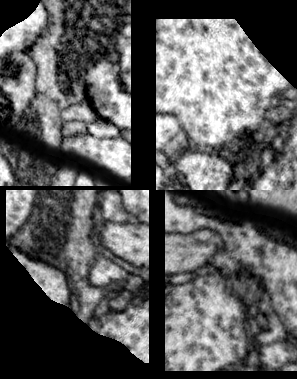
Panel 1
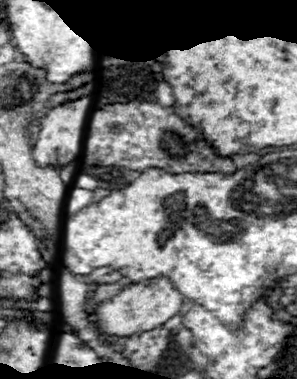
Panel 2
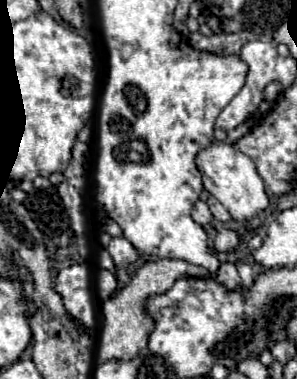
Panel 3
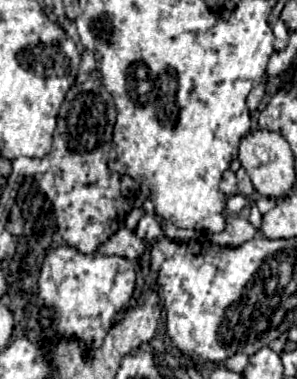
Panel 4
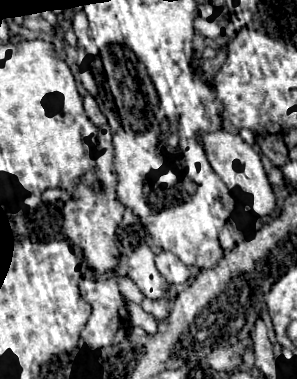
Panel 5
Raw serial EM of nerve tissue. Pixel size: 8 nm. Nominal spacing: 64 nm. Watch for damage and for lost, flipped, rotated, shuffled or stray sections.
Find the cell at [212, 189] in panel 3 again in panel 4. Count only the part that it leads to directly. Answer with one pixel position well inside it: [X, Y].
[267, 156]

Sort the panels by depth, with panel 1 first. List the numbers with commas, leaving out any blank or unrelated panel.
1, 5, 2, 3, 4

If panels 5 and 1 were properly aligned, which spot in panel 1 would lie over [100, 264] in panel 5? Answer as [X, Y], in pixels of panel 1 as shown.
[175, 149]

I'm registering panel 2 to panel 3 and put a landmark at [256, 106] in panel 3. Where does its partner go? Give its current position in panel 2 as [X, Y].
[204, 343]

